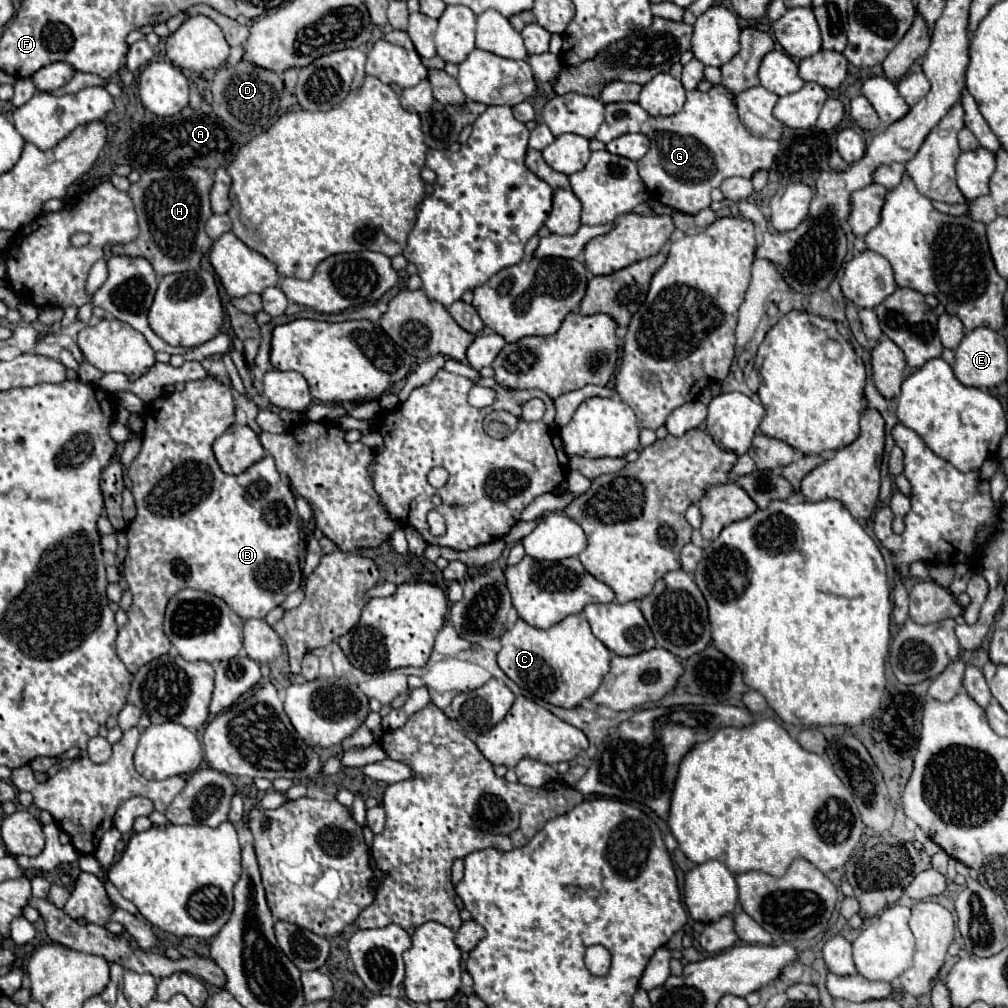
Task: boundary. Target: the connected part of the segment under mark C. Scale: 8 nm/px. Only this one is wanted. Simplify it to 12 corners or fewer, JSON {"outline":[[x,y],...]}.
{"outline":[[583,614],[549,630],[517,620],[499,668],[561,708],[591,698],[611,650]]}

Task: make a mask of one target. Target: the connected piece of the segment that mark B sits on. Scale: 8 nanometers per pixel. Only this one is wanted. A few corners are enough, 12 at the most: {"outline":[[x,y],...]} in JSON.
{"outline":[[213,376],[145,408],[117,656],[169,652],[181,588],[265,618],[299,588],[275,460],[227,476]]}

